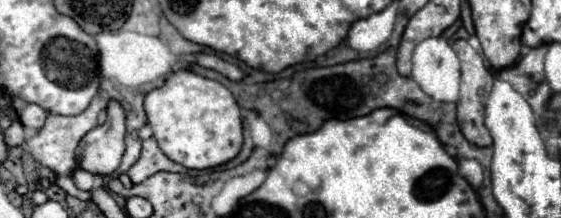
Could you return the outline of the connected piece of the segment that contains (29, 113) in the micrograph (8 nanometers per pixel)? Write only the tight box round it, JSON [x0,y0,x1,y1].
[21,105,47,129]

